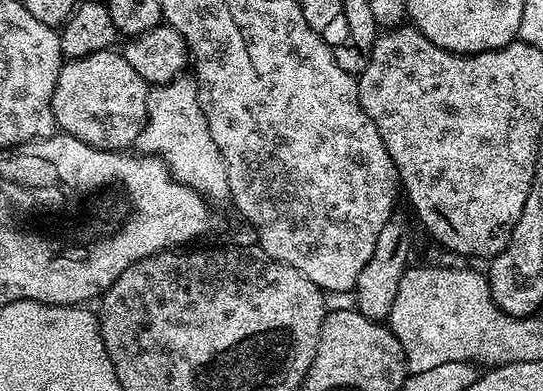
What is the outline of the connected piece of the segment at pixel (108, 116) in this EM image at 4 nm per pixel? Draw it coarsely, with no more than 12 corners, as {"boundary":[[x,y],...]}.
{"boundary":[[118,50],[64,62],[56,128],[105,151],[143,132],[149,84]]}

